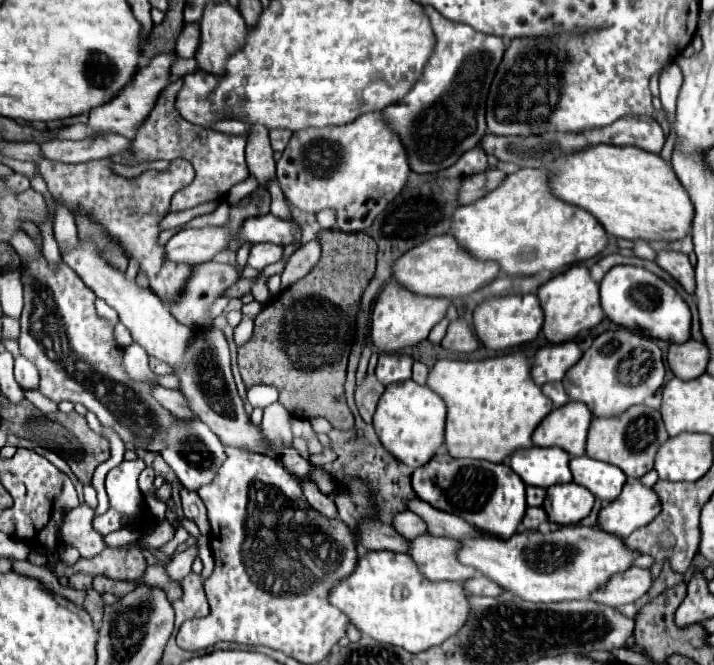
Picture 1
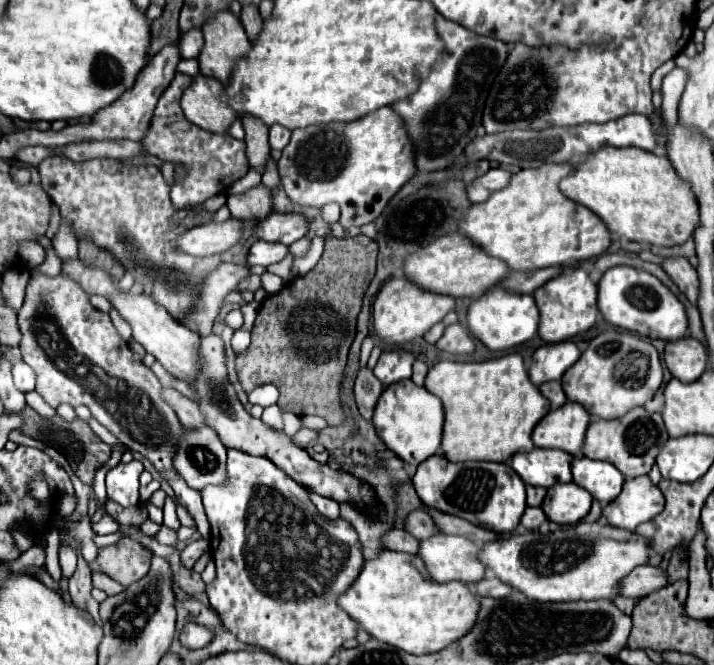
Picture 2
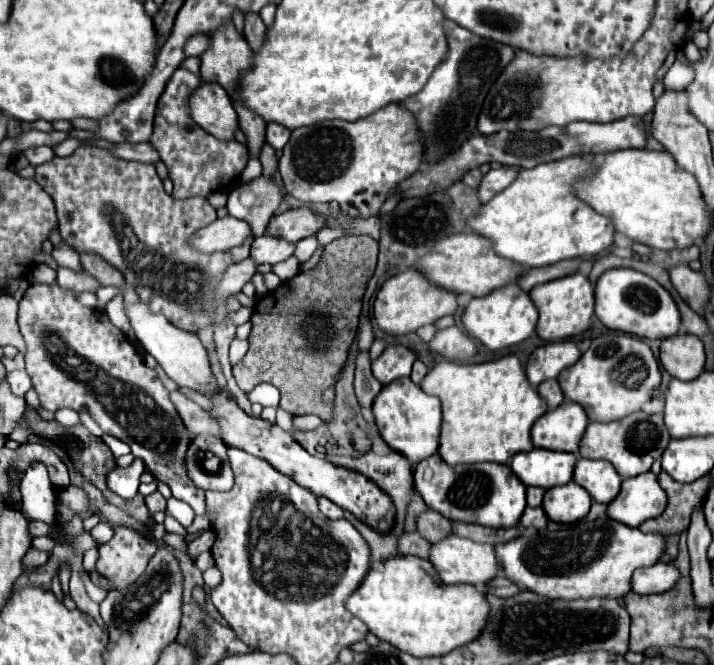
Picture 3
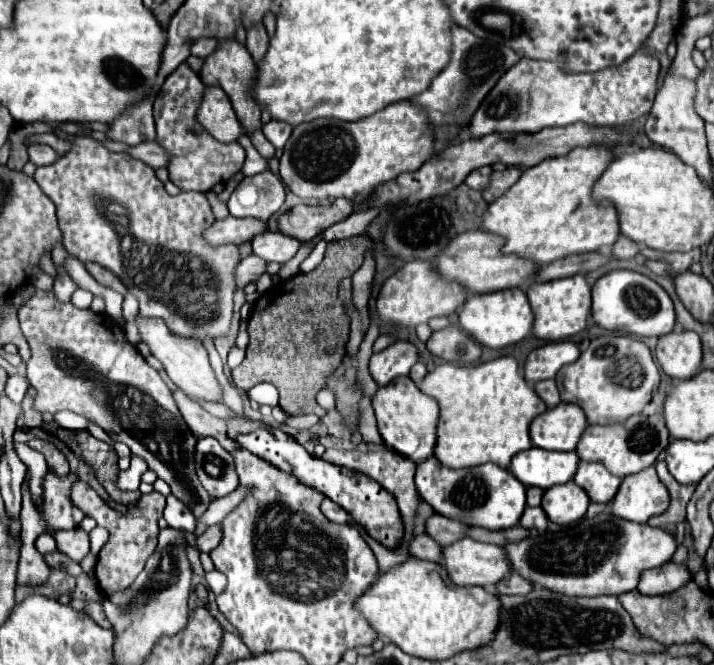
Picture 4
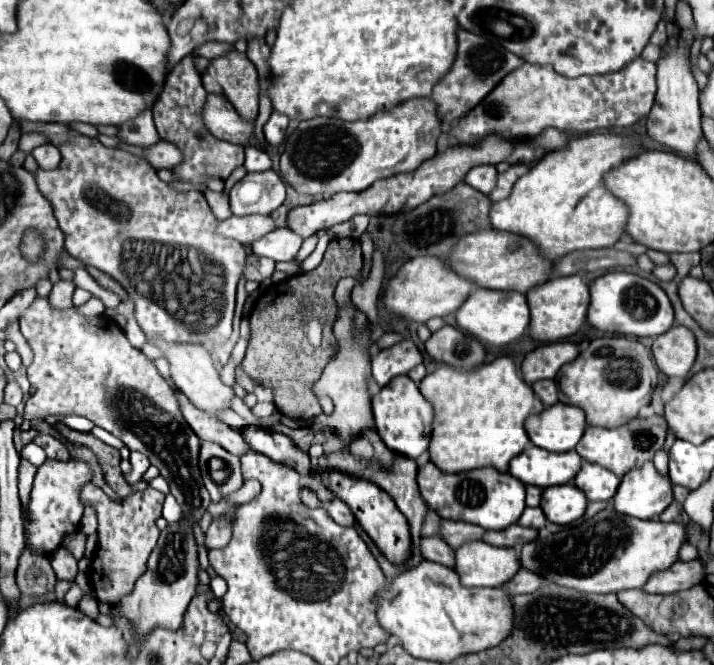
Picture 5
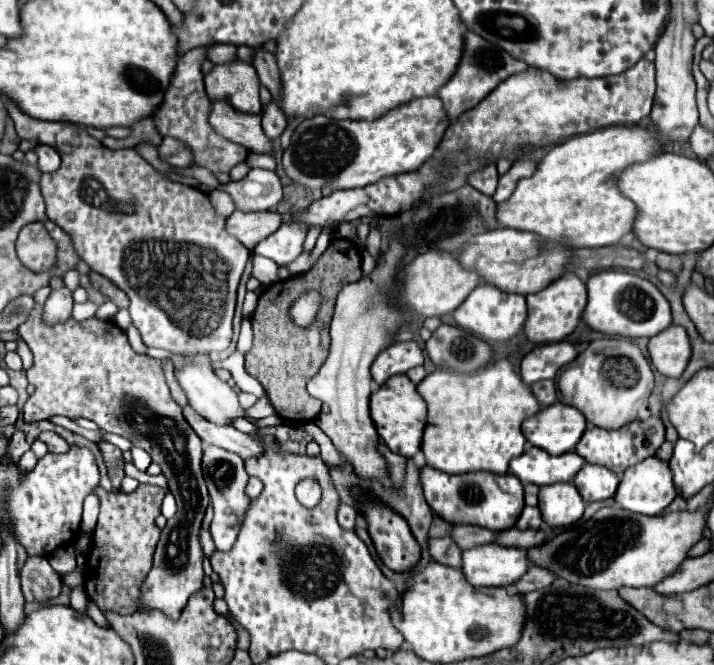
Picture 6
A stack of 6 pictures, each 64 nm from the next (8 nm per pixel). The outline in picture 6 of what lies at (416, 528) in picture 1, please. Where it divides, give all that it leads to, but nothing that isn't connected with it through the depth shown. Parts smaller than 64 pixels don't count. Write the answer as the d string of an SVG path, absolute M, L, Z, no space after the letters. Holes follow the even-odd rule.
M454 526L452 528L452 538L456 540L456 544L460 544L462 550L470 550L476 548L480 544L494 544L496 542L496 534L492 530L480 528L480 526Z

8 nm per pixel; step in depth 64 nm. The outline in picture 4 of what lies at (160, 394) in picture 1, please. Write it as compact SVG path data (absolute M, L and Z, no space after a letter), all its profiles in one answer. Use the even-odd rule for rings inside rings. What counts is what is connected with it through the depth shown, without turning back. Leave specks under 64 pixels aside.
M176 390L174 392L174 400L178 404L178 410L182 414L182 418L186 420L188 428L194 432L194 436L198 438L216 438L222 448L226 448L228 452L234 452L238 450L238 442L228 438L228 432L226 432L226 422L220 420L220 418L214 418L212 414L208 414L198 402L190 400L182 390Z

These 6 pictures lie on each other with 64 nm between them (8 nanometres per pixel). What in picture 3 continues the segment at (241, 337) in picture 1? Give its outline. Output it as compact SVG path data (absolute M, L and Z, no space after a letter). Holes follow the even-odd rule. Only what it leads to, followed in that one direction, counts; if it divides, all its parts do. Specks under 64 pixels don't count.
M236 338L236 340L232 342L232 346L230 346L230 364L232 364L232 366L238 364L238 362L244 358L246 350L248 350L248 342Z

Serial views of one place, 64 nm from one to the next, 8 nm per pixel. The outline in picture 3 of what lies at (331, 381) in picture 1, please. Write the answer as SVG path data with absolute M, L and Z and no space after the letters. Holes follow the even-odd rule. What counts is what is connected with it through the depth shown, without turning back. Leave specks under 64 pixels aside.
M346 236L326 244L322 260L316 268L294 276L292 280L282 282L276 290L268 292L256 302L254 314L250 318L250 350L240 364L232 368L236 384L250 392L260 382L270 382L280 390L280 406L298 416L298 414L316 414L322 420L332 418L332 404L322 402L322 392L332 386L336 372L344 366L348 348L356 338L358 316L362 308L362 294L366 290L368 280L374 274L378 256L378 242L370 236Z

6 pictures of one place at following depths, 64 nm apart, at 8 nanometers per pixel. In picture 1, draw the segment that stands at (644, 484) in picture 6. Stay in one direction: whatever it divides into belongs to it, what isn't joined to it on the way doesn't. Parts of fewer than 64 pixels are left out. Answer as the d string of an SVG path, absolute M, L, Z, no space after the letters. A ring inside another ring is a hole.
M628 480L622 494L600 510L602 530L628 538L642 524L650 524L660 514L660 500L656 492L640 480Z

